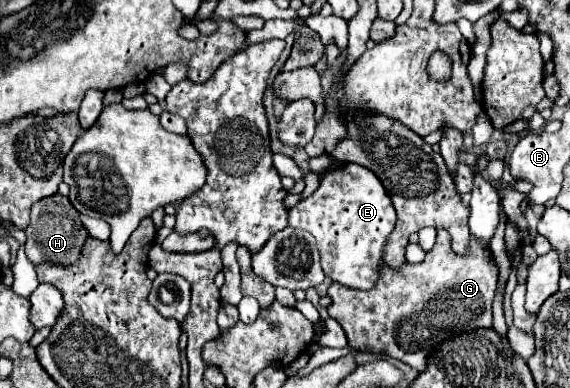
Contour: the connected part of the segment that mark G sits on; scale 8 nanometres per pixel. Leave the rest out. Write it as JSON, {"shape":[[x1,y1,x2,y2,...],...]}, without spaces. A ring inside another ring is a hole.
{"shape":[[437,230,437,244,427,252,421,264,405,264,401,270,385,266,381,282,373,290,349,290,337,282,329,286,329,316,341,322,349,346,359,352,389,354,423,372,433,348,463,330,479,330,493,326,491,304,497,288,497,268,491,258,471,242,467,258,459,258,451,250,447,230]]}

